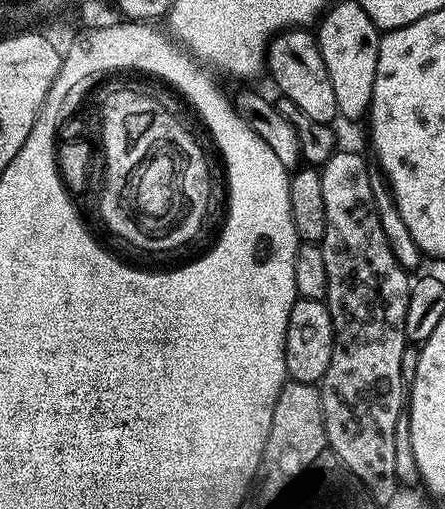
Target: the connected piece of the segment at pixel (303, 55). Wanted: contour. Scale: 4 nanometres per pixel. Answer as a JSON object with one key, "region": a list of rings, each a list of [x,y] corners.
{"region":[[[307,29],[280,31],[267,44],[265,67],[268,72],[271,70],[271,79],[279,86],[278,94],[282,98],[293,101],[293,105],[297,105],[301,113],[309,113],[313,121],[334,124],[339,115],[337,97],[333,97],[333,84],[329,82],[316,36],[309,32]]]}

